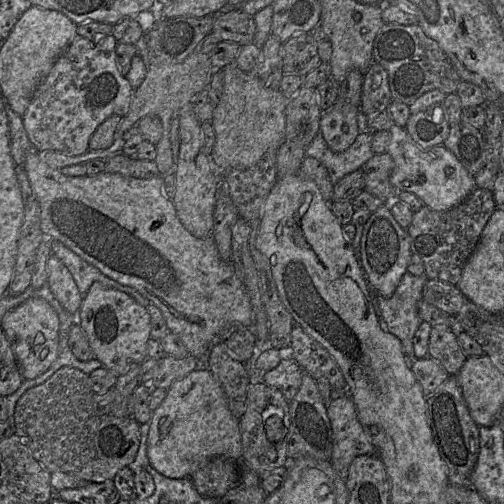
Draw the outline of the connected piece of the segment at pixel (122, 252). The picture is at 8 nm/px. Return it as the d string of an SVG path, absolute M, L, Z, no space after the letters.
M38 151L30 152L26 158L24 169L27 173L30 185L40 206L41 230L45 238L58 240L73 252L79 255L88 263L97 267L104 275L117 281L118 283L134 288L151 303L153 303L163 314L166 325L170 332L177 335L190 355L194 356L199 364L207 364L211 349L217 344L223 332L230 326L242 324L251 327L253 324L253 312L250 300L244 291L244 287L236 274L234 265L231 262L223 261L218 253L218 249L212 236L207 238L197 238L193 236L182 225L176 214L175 206L169 198L164 195L163 177L161 175L150 179L139 179L127 177L118 173L101 172L94 176L66 176L59 169L50 167L39 155Z

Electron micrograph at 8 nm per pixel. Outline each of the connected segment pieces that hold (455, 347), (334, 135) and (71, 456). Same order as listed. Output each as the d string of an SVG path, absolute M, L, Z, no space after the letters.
M445 325L432 326L428 357L436 360L449 375L458 375L468 358L463 352L457 333Z
M338 100L331 108L322 111L320 133L333 152L343 152L360 134L358 126L359 111L359 107L338 103Z
M61 367L42 384L27 390L17 401L15 434L50 473L63 472L78 479L102 483L114 479L136 457L140 424L134 417L101 413L94 401L89 375Z

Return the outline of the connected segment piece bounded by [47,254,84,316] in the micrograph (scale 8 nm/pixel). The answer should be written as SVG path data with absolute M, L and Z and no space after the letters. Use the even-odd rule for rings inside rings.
M53 254L47 261L47 283L55 298L70 314L77 316L84 295L82 295L68 268Z

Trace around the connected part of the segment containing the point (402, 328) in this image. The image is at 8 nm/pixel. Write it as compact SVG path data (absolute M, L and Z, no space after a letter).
M364 271L363 276L371 291L371 301L381 324L400 340L408 363L413 363L416 359L413 337L422 322L418 314L418 303L423 300L422 290L428 280L427 276L414 276L406 272L389 298L377 295Z

